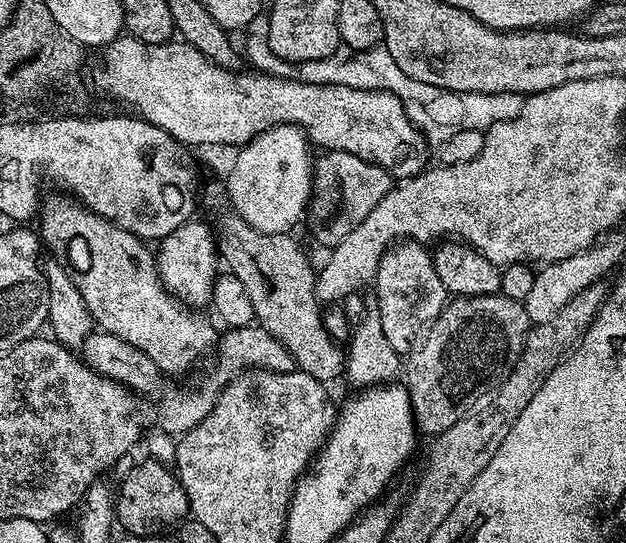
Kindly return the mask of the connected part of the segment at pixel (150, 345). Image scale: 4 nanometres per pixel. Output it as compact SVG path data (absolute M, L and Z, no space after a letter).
M56 192L60 194L52 194L48 199L43 199L42 205L38 210L38 219L40 218L40 226L38 225L38 234L42 239L43 245L52 249L51 257L56 260L62 260L69 274L72 276L72 283L78 288L78 292L82 296L82 300L86 304L86 308L90 312L93 323L103 333L113 334L118 336L118 340L126 340L126 344L134 344L134 348L138 348L138 352L146 352L146 356L150 356L150 360L154 360L154 364L160 370L161 375L168 376L168 374L184 374L192 365L195 364L199 358L204 358L208 353L210 355L217 349L218 331L212 327L213 319L211 317L203 318L201 311L196 308L189 308L184 303L178 301L171 292L164 289L164 281L160 279L160 269L156 267L156 255L150 249L147 250L145 239L135 238L130 232L126 232L122 228L118 228L112 222L107 222L102 216L98 216L93 210L88 209L83 202L77 200L75 197L69 196L64 192Z

